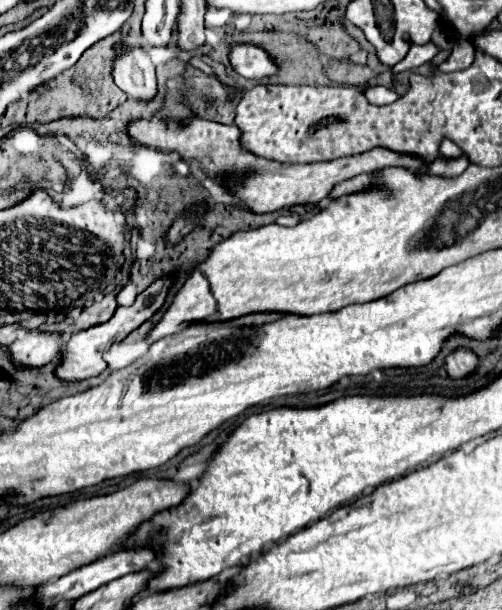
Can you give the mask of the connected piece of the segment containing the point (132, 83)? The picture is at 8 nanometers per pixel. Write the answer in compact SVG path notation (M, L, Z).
M120 44L120 56L114 62L114 82L130 98L138 102L148 102L158 94L154 64L142 48L130 52Z

